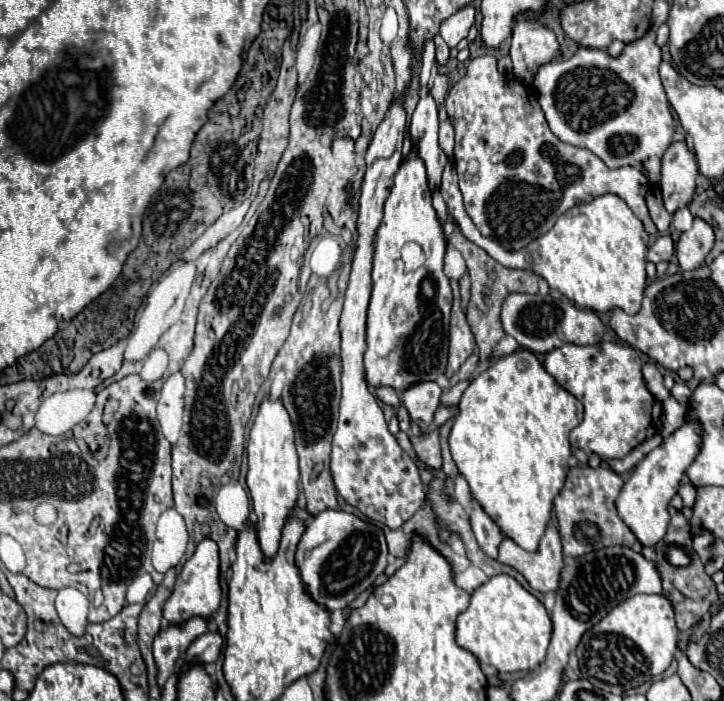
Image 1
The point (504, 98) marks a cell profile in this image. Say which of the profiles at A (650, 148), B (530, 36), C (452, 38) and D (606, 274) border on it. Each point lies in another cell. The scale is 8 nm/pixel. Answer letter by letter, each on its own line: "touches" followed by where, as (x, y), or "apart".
A: touches (583, 147)
B: touches (520, 80)
C: apart
D: touches (555, 221)

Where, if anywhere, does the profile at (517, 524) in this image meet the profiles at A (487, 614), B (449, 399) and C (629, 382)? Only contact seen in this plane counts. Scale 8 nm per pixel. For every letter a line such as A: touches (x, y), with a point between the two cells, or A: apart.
A: apart
B: touches (462, 394)
C: touches (573, 396)

